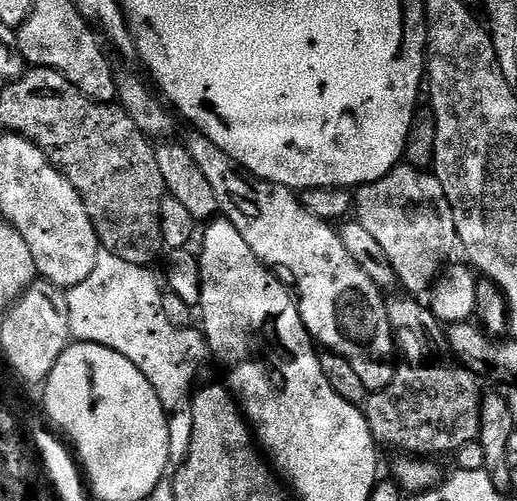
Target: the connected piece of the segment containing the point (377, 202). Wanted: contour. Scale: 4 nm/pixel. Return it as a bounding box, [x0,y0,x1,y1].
[354,164,444,296]

